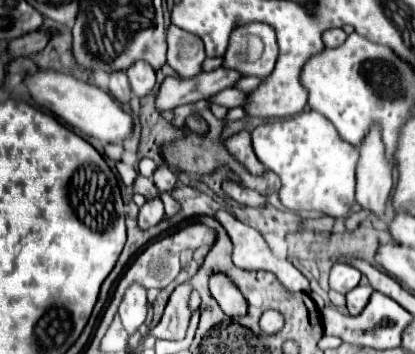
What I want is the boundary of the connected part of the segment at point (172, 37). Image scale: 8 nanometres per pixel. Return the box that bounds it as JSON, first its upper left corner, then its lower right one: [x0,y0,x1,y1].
[168,24,204,78]

